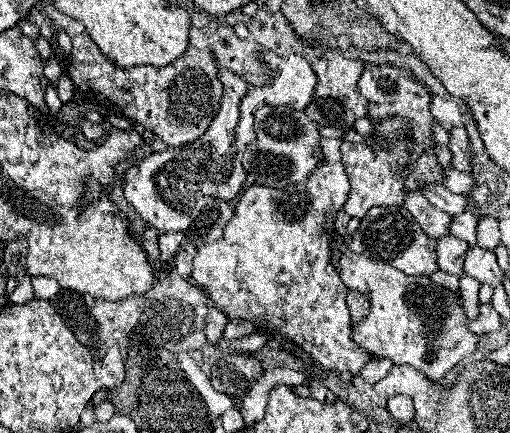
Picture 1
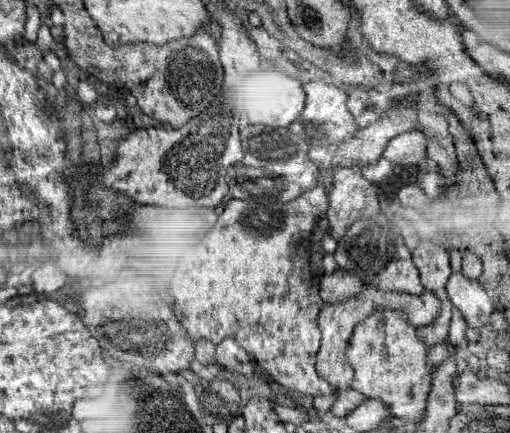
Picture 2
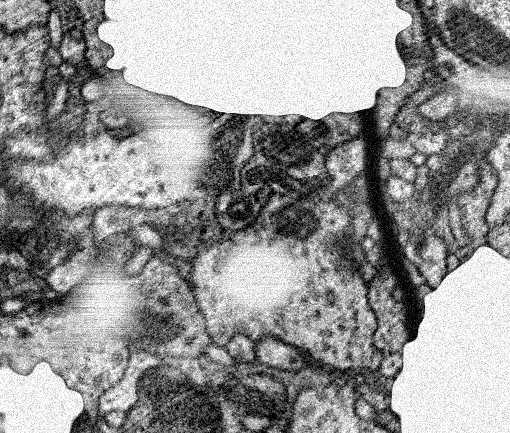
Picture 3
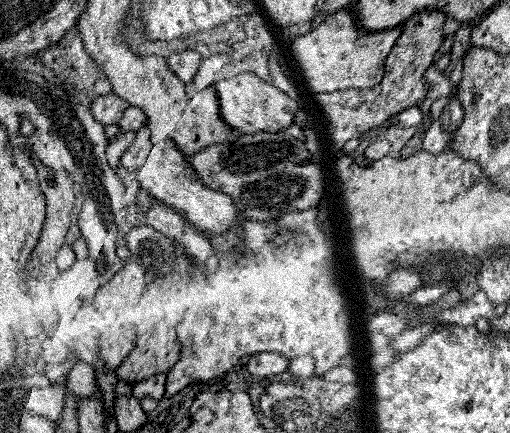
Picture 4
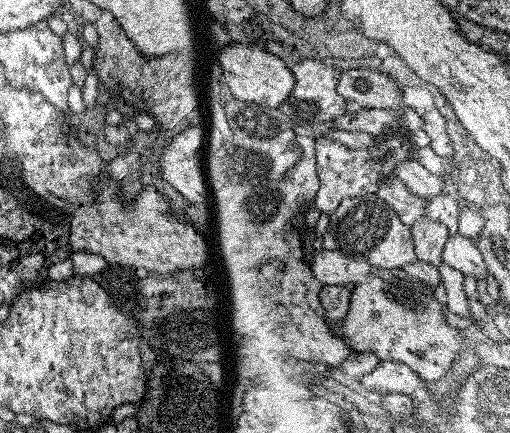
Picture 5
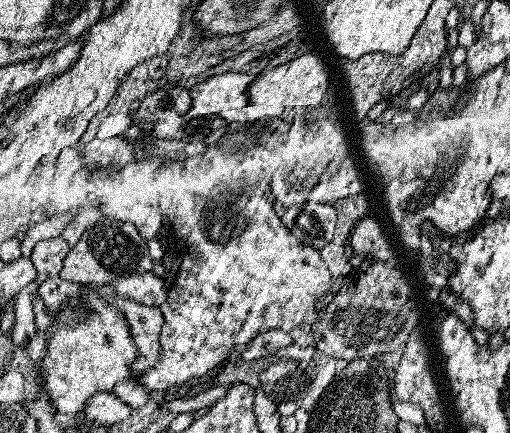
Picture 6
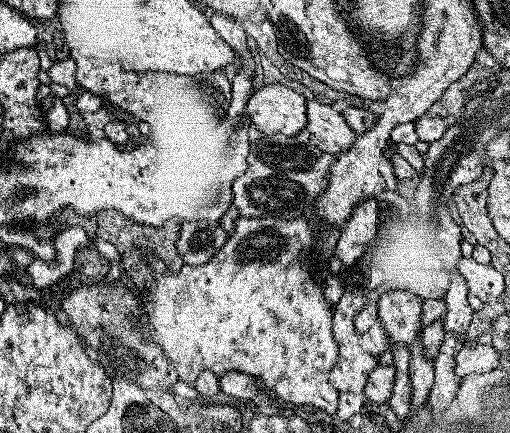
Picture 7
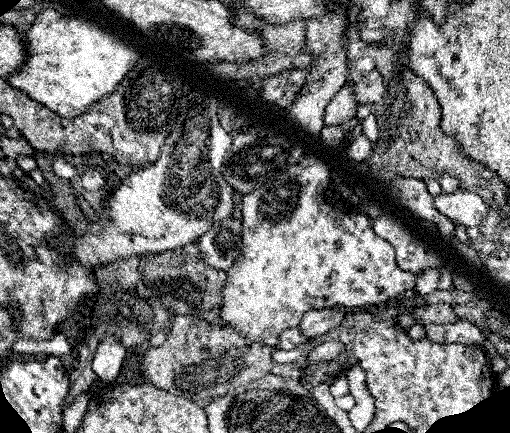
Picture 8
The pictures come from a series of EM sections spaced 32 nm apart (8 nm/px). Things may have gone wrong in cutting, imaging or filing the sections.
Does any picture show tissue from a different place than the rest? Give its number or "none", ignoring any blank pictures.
none

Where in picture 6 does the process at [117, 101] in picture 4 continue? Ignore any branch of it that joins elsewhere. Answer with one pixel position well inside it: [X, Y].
[68, 162]

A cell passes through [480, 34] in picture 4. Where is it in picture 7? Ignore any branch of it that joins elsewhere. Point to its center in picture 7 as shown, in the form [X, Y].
[5, 30]

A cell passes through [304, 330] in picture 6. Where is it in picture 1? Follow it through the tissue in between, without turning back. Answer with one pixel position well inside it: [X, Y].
[217, 322]

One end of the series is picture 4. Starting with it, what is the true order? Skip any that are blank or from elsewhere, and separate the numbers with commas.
4, 7, 3, 8, 2, 6, 5, 1

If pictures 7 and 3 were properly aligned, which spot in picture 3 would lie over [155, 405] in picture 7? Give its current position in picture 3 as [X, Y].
[176, 369]

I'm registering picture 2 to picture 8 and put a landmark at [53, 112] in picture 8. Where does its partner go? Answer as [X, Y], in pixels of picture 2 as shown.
[102, 34]

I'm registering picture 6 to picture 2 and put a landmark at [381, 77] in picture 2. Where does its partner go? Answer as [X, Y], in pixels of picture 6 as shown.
[157, 77]

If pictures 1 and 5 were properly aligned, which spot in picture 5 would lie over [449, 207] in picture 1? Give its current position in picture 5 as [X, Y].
[432, 192]

